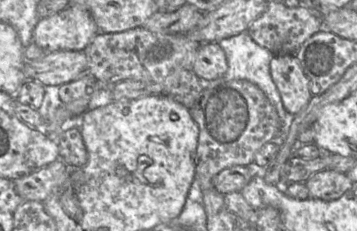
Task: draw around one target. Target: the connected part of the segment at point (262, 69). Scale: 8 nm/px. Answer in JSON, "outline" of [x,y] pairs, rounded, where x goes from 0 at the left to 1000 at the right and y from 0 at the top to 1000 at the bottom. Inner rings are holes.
{"outline":[[[686,134],[611,182],[630,225],[639,299],[616,333],[627,355],[661,342],[720,368],[770,463],[790,524],[790,597],[812,550],[812,498],[796,468],[784,403],[756,320],[756,268],[768,234],[725,199]]]}

